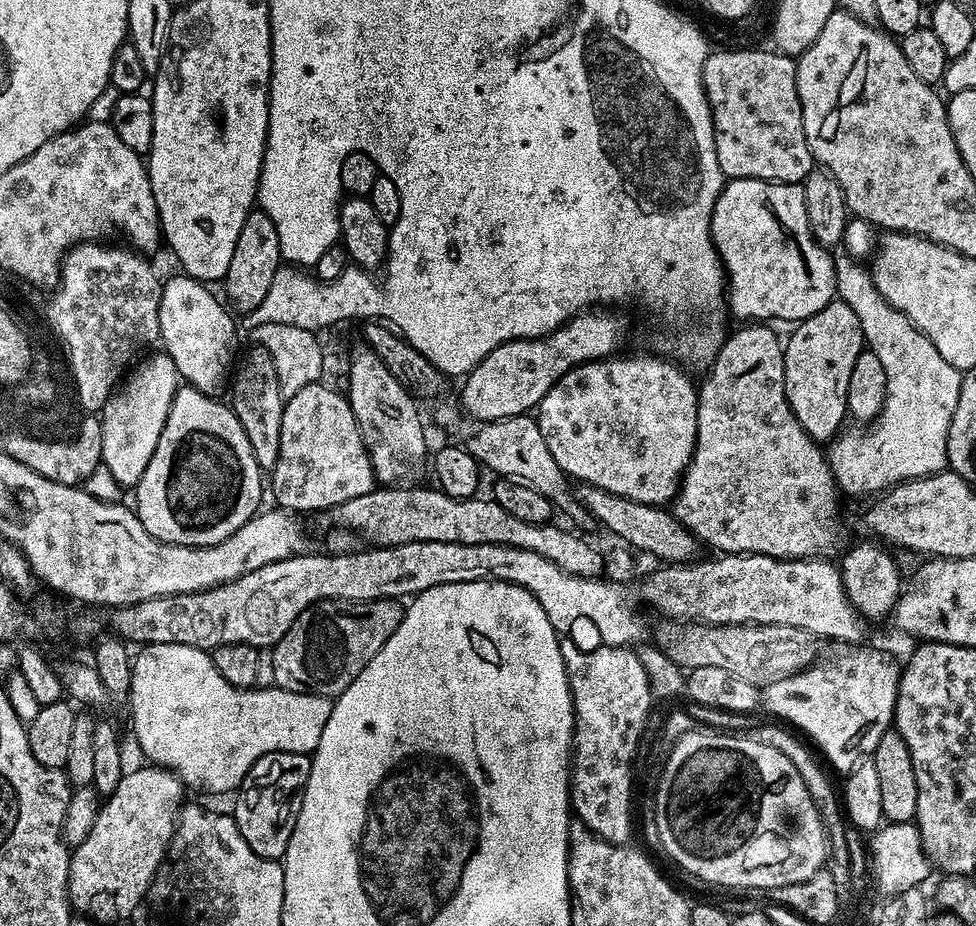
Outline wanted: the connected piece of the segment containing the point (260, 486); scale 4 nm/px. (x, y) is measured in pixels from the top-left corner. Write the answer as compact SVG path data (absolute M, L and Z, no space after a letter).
M180 386L173 396L165 428L145 473L134 487L134 511L142 526L154 538L167 544L205 548L234 534L247 520L261 511L260 499L266 496L266 484L260 481L262 470L250 450L250 438L231 407L217 397L207 396L189 386Z

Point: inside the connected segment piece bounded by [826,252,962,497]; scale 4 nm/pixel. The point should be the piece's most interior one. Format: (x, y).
(909, 439)

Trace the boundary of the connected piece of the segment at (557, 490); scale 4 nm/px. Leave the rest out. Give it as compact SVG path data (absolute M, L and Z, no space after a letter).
M531 415L490 420L481 423L477 428L480 429L466 441L466 447L471 456L475 456L487 471L489 468L490 471L496 472L492 474L497 477L518 480L538 490L538 494L546 494L546 498L552 505L559 511L561 508L577 524L575 525L577 529L593 527L592 517L576 500L570 487L569 477L564 475L558 462L554 462L554 454L550 454L546 446L546 438L542 438L539 423Z

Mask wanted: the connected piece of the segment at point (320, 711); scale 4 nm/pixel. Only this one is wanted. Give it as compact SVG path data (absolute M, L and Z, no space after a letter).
M143 645L132 661L132 732L141 750L152 759L149 761L173 772L189 789L232 794L258 758L271 752L315 752L318 738L322 738L322 730L326 730L332 705L329 697L309 692L291 692L275 686L234 686L218 674L211 655L194 646Z

